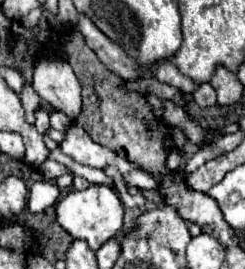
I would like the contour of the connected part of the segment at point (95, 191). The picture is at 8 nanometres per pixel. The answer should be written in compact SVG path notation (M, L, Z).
M90 184L86 190L70 192L64 200L60 200L56 206L56 214L58 214L58 222L70 232L72 238L82 238L90 244L92 250L98 250L104 242L120 234L124 206L110 186Z

